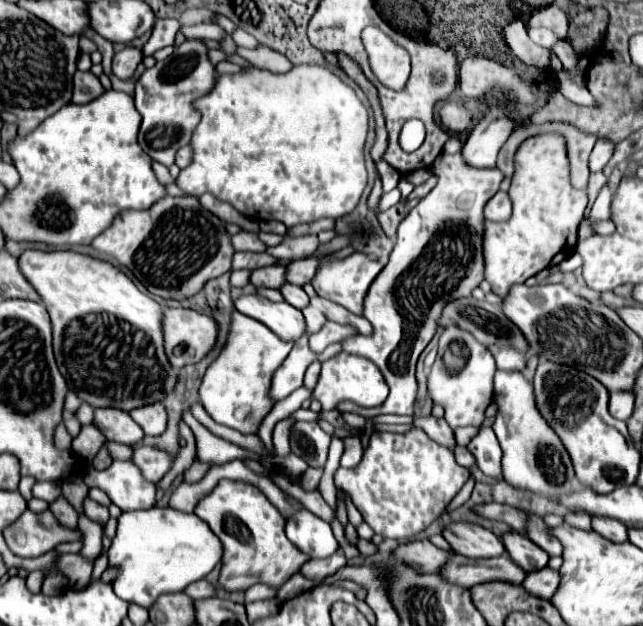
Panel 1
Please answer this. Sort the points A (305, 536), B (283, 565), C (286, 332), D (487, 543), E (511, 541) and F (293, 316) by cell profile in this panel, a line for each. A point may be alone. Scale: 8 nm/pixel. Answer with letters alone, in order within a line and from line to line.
A
B
C F
D
E

